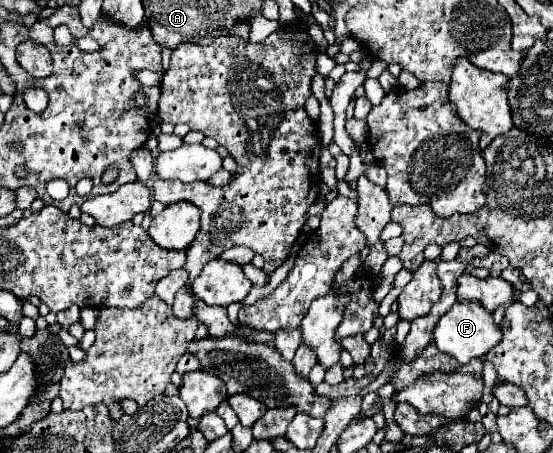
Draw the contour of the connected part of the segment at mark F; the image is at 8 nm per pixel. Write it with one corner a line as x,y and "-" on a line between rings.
456,301
436,323
432,337
438,351
454,357
458,363
468,363
474,357
484,357
502,339
502,331
494,323
492,313
486,311
478,301
470,301
470,303

